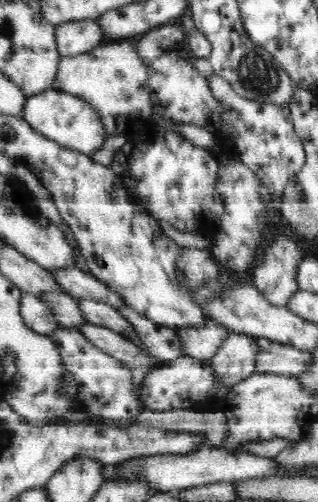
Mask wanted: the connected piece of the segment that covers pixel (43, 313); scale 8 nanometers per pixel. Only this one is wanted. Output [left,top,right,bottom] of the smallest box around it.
[20,293,61,336]

